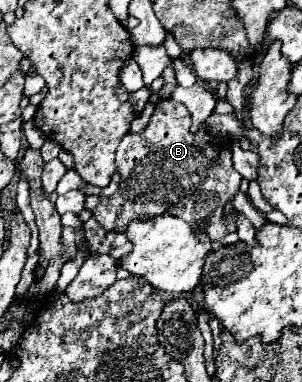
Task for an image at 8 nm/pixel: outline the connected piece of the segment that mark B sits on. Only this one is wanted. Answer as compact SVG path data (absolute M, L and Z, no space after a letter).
M164 99L164 101L158 101L158 103L156 103L156 109L154 109L154 113L152 113L148 125L146 125L140 133L126 133L126 135L122 137L122 141L120 141L120 145L118 145L118 151L116 151L116 165L118 165L120 185L118 185L118 191L116 191L114 195L102 197L102 203L94 209L94 217L96 217L96 221L98 221L100 225L104 225L104 227L108 227L108 229L112 229L112 231L124 233L134 219L150 219L150 217L156 217L156 215L174 215L174 217L184 219L194 231L204 231L204 233L212 239L212 243L220 243L228 233L236 231L236 225L230 225L230 223L224 219L224 207L226 207L226 203L232 201L234 195L240 191L240 181L242 181L240 173L236 173L234 167L232 167L232 149L230 149L230 145L228 145L228 139L210 135L210 133L206 131L206 125L200 125L200 131L192 135L192 133L188 131L190 123L192 123L190 113L188 113L188 109L186 109L182 103L176 103L176 101L172 101L172 99Z

